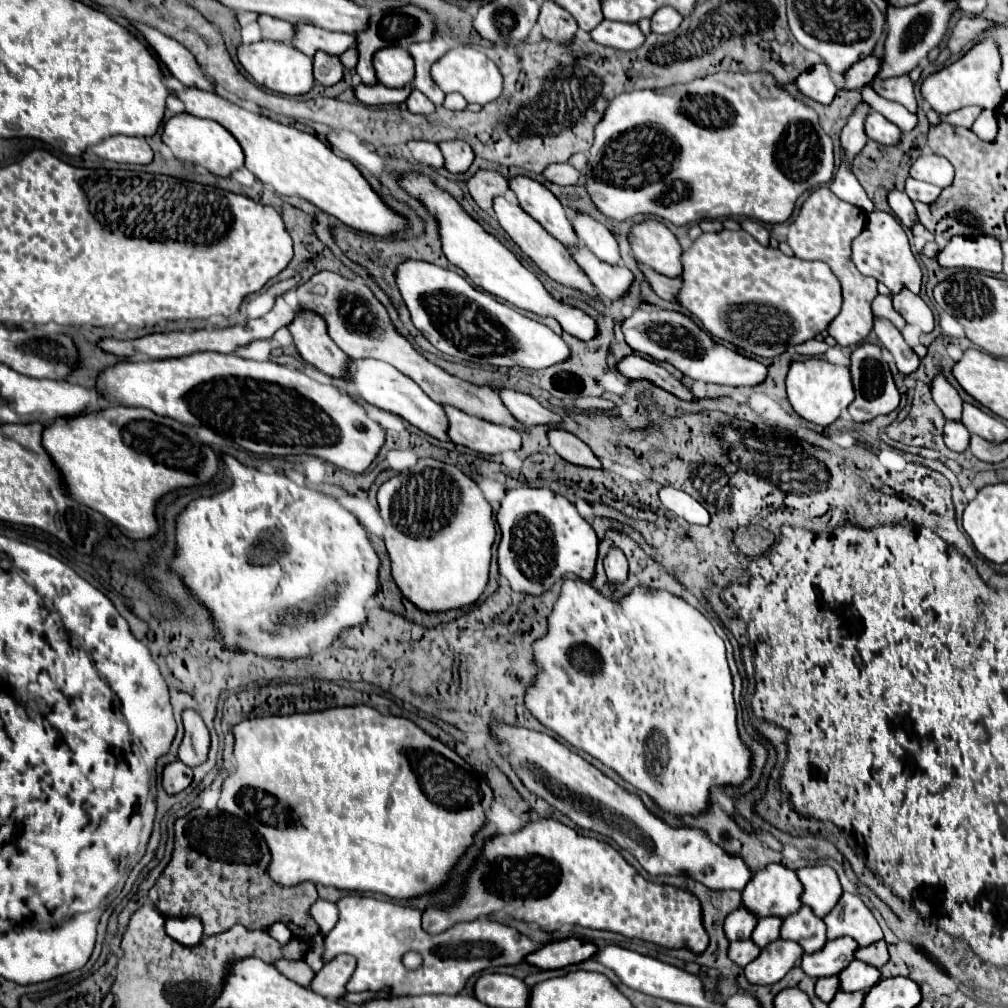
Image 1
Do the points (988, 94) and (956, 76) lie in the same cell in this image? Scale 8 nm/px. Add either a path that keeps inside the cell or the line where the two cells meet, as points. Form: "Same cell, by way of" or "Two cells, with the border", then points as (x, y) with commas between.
Same cell, by way of (972, 87)

